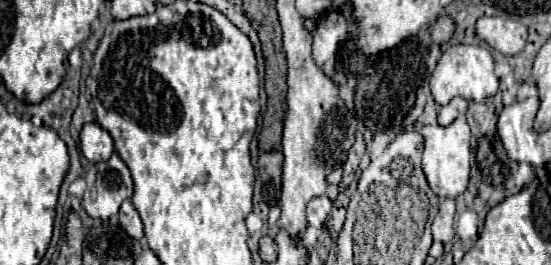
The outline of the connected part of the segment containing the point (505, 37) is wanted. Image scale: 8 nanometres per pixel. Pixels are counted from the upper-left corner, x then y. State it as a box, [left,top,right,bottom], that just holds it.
[477,17,527,55]

